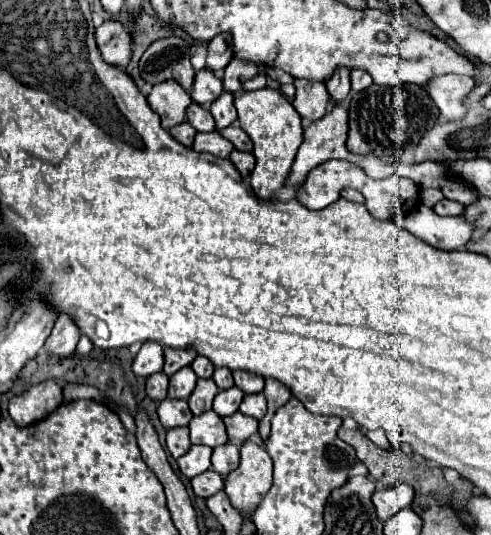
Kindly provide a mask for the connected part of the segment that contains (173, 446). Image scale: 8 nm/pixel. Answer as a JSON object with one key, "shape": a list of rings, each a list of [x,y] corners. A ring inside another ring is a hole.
{"shape":[[[174,427],[168,429],[166,433],[166,447],[172,453],[174,459],[178,459],[180,455],[184,455],[190,449],[190,437],[188,437],[188,427]]]}

